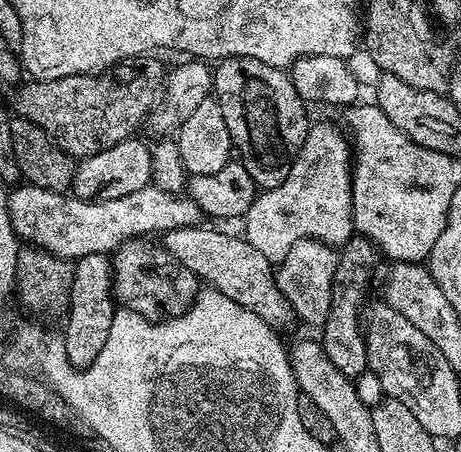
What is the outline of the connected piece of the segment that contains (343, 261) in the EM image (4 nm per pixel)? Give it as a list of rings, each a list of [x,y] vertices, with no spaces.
[[[354,235],[340,246],[330,315],[319,329],[319,340],[327,359],[331,359],[331,363],[350,379],[357,379],[361,372],[365,373],[369,368],[363,332],[363,310],[367,305],[365,292],[373,281],[377,257],[379,258],[379,250],[368,237]]]

